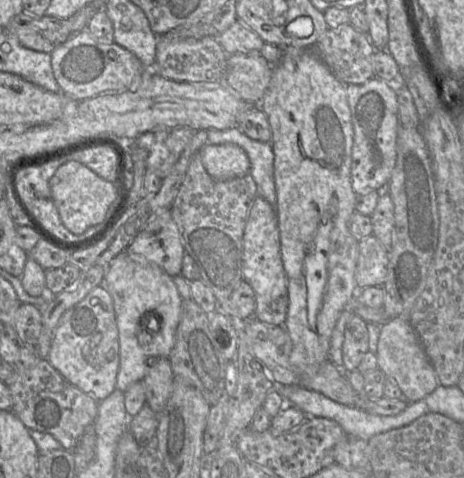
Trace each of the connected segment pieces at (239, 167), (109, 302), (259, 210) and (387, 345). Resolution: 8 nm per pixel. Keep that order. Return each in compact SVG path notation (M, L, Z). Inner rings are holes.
M207 143L199 153L206 172L215 180L231 180L249 173L248 156L239 146Z
M99 285L96 286L82 301L68 309L61 316L47 360L64 379L84 393L93 396L97 401L105 399L116 389L116 379L120 360L119 338L113 299L108 291ZM94 297L100 300L96 305L92 305L90 302Z
M257 196L250 208L244 228L242 256L242 276L255 293L254 317L261 322L282 325L288 308L286 275L280 253L280 235L275 208Z
M394 317L381 324L376 351L378 368L392 379L408 402L418 401L435 390L438 377L420 340L405 317Z

